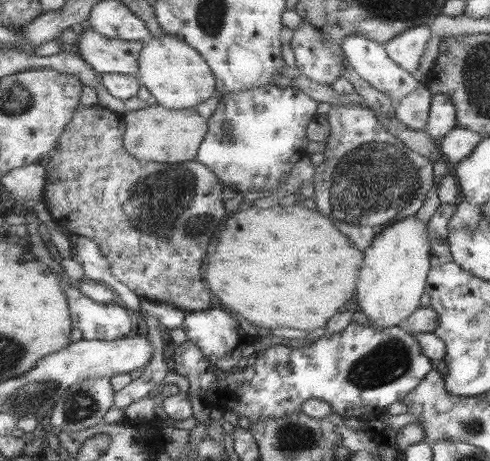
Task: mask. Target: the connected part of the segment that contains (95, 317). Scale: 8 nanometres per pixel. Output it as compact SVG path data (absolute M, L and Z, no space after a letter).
M69 285L65 293L71 308L72 326L83 333L83 340L114 341L134 333L135 315L123 304L96 302L79 288Z

